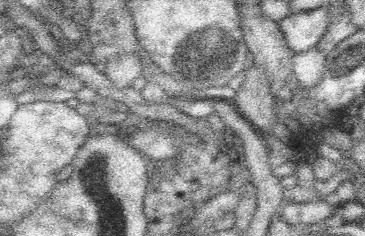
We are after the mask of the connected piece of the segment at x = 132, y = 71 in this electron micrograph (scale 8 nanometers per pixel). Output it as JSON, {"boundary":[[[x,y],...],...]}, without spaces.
{"boundary":[[[120,53],[105,62],[106,77],[118,88],[130,87],[144,73],[142,62],[134,53]]]}

